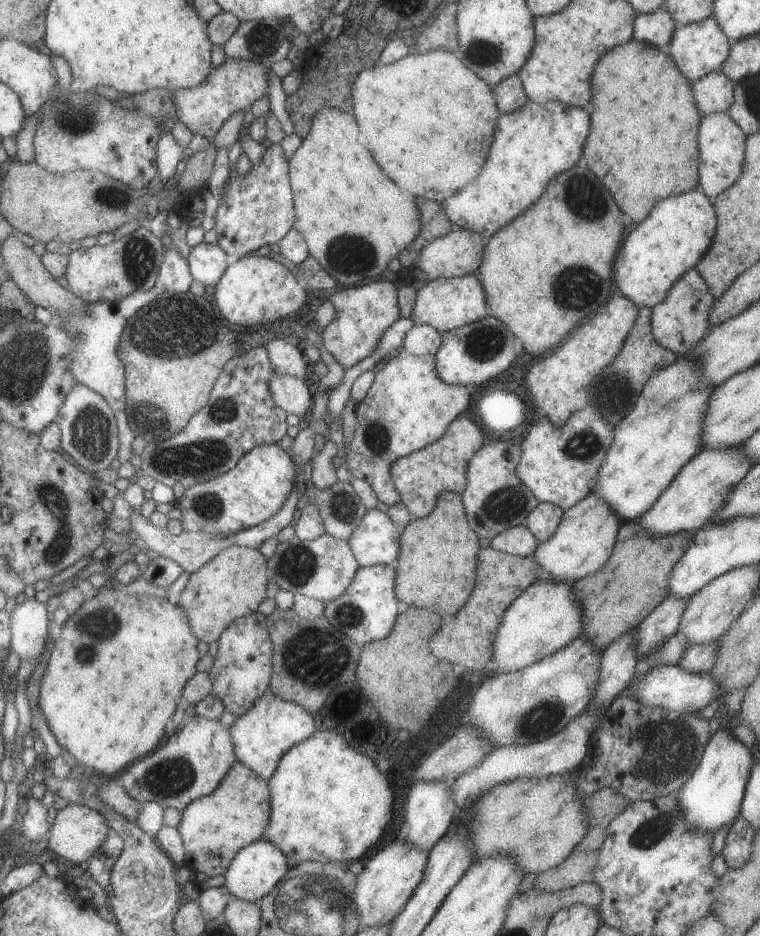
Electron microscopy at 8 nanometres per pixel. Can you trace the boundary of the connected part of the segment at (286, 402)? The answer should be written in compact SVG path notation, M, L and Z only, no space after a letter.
M276 375L269 382L274 402L288 414L296 414L303 422L307 420L313 408L314 398L306 381L290 376Z

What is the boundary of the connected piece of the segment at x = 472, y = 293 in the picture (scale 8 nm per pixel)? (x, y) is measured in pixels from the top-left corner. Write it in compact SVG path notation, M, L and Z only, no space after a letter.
M475 273L463 277L440 277L429 281L417 291L410 319L415 325L432 326L441 333L460 328L490 315L486 293Z

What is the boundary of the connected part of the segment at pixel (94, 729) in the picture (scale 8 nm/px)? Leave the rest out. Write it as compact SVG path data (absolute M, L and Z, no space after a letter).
M109 585L99 588L94 597L86 599L80 608L71 611L71 615L57 630L56 635L57 642L52 647L52 656L40 682L40 698L38 698L40 709L58 744L73 757L77 764L98 771L102 775L102 780L109 779L114 774L124 771L132 762L137 762L153 753L164 741L166 724L170 716L174 712L177 714L180 709L178 698L182 696L186 682L197 674L197 663L200 659L198 640L189 624L188 614L179 605L175 606L167 598L157 598L150 594L124 594L118 589L110 588Z

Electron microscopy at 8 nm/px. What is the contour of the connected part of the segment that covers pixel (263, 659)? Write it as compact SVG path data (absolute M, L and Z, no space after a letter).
M258 612L234 620L220 636L218 654L214 658L214 665L207 673L212 680L213 694L220 698L225 710L240 718L254 706L254 702L260 696L263 696L269 690L273 670L273 643L267 630L267 616Z

